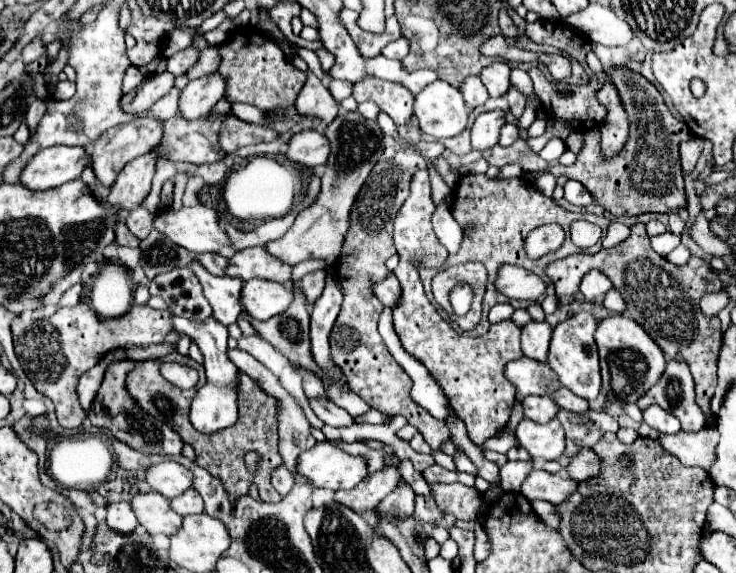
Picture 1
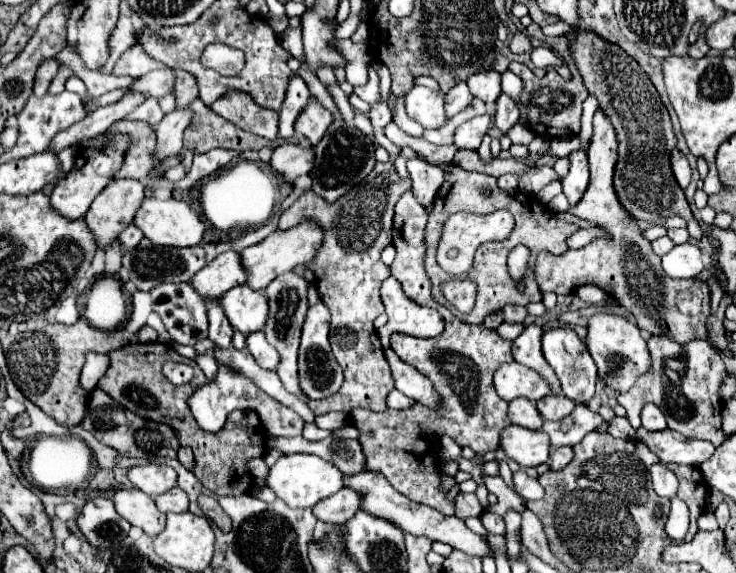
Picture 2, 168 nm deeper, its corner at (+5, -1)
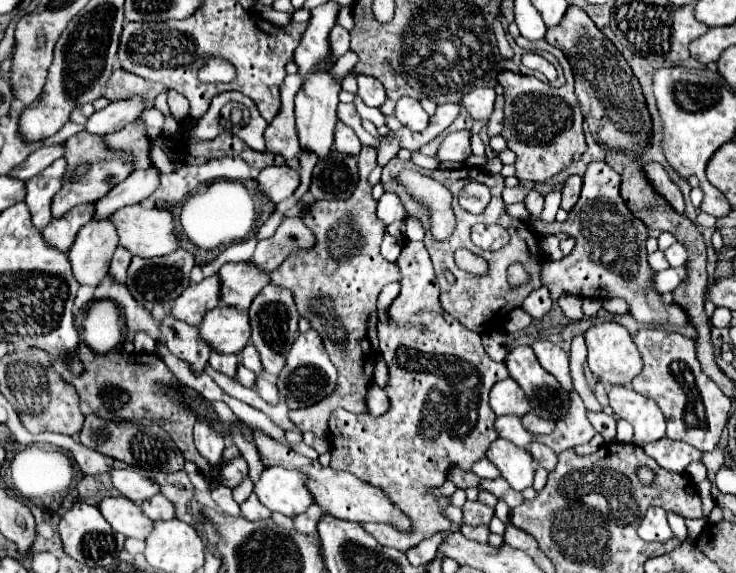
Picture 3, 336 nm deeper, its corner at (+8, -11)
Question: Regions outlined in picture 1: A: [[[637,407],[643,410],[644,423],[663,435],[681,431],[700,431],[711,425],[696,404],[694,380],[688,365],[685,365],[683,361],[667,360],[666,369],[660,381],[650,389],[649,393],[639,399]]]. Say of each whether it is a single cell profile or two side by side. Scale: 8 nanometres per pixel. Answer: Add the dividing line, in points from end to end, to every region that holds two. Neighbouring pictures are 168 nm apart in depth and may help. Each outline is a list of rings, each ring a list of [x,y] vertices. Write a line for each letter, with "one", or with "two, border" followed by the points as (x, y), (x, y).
A: two, border (642, 409), (652, 404), (661, 406), (679, 421), (682, 430)

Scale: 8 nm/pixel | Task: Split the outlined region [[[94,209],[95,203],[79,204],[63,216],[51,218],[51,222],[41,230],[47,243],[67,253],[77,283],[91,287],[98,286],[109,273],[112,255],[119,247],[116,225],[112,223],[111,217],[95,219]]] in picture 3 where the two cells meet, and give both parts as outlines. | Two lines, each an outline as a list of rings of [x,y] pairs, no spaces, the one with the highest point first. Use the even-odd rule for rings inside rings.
[[[95,203],[79,204],[63,216],[51,218],[51,222],[41,230],[45,241],[57,250],[68,253],[80,228],[93,218],[94,209]]]
[[[93,217],[84,224],[67,253],[77,283],[98,286],[109,273],[112,255],[118,247],[117,229],[111,217]]]

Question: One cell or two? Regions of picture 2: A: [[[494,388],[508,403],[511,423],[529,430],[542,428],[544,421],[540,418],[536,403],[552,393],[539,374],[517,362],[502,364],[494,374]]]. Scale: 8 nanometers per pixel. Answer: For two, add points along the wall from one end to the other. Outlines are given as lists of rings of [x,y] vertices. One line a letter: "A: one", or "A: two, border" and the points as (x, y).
A: two, border (507, 402), (514, 397), (522, 396), (535, 403)

